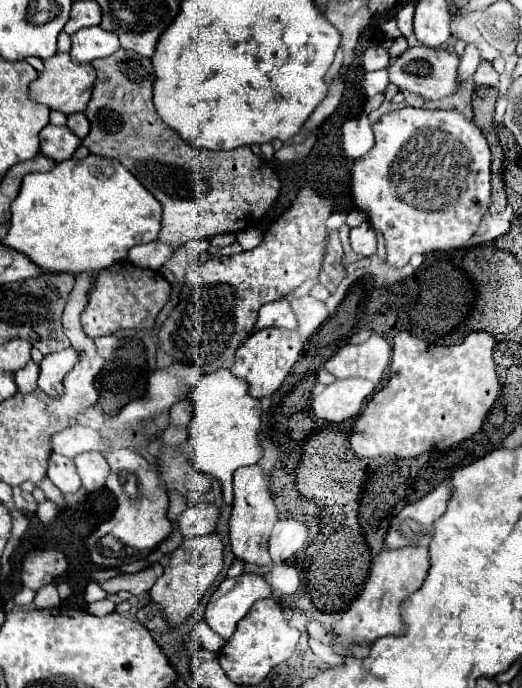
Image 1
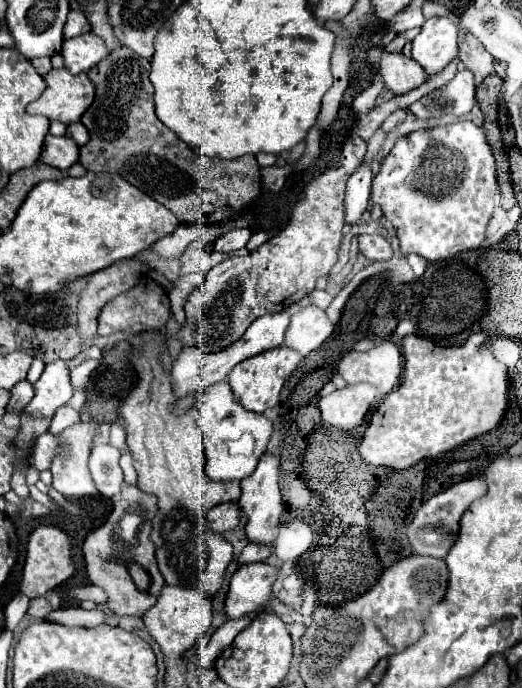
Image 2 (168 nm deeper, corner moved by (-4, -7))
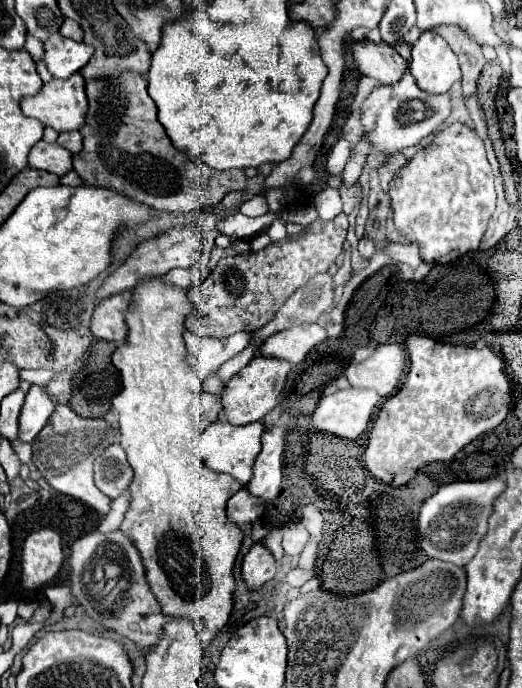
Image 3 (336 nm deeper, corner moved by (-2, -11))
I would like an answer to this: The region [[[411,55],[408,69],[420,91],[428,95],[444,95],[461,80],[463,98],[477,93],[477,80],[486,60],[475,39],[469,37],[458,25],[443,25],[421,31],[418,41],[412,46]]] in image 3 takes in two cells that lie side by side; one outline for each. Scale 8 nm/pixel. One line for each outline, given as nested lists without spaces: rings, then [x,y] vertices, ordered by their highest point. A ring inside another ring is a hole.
[[[443,25],[433,29],[442,36],[458,57],[461,68],[462,97],[472,97],[477,93],[477,80],[485,66],[484,54],[473,37],[469,37],[458,25]]]
[[[433,29],[421,31],[411,55],[409,73],[428,95],[444,95],[462,79],[458,57]]]

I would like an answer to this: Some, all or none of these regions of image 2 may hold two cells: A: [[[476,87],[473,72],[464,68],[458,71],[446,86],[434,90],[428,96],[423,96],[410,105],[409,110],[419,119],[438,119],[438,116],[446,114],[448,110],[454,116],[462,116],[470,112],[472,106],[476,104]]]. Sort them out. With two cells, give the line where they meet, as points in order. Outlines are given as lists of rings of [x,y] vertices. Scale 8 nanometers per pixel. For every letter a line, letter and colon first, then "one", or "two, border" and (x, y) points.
A: one

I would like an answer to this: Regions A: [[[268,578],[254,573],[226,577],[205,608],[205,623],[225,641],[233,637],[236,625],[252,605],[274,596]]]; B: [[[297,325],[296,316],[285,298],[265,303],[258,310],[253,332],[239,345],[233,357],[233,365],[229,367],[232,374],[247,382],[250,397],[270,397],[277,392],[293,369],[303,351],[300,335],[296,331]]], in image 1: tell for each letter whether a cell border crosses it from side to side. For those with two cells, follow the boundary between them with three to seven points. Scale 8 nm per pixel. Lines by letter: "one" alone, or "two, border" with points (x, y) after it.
A: one
B: two, border (295, 330), (269, 327), (260, 328), (253, 332)

